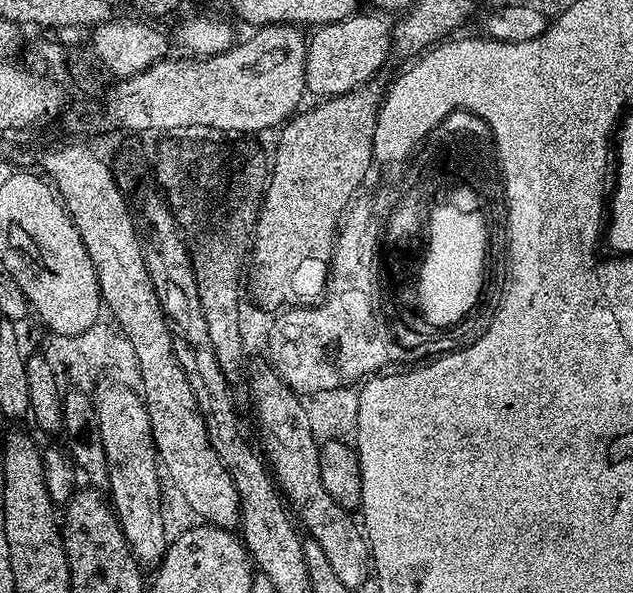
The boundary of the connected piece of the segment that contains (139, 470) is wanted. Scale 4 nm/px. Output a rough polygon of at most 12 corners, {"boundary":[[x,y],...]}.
{"boundary":[[94,394],[108,498],[138,563],[167,546],[157,446],[142,396]]}

